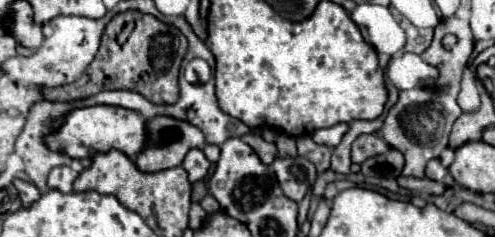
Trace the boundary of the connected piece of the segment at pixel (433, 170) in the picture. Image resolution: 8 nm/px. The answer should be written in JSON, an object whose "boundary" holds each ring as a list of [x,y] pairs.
{"boundary":[[[431,160],[431,162],[427,164],[425,176],[427,176],[427,178],[431,178],[431,180],[441,182],[441,180],[445,180],[445,176],[447,176],[447,168],[445,168],[439,160]]]}

